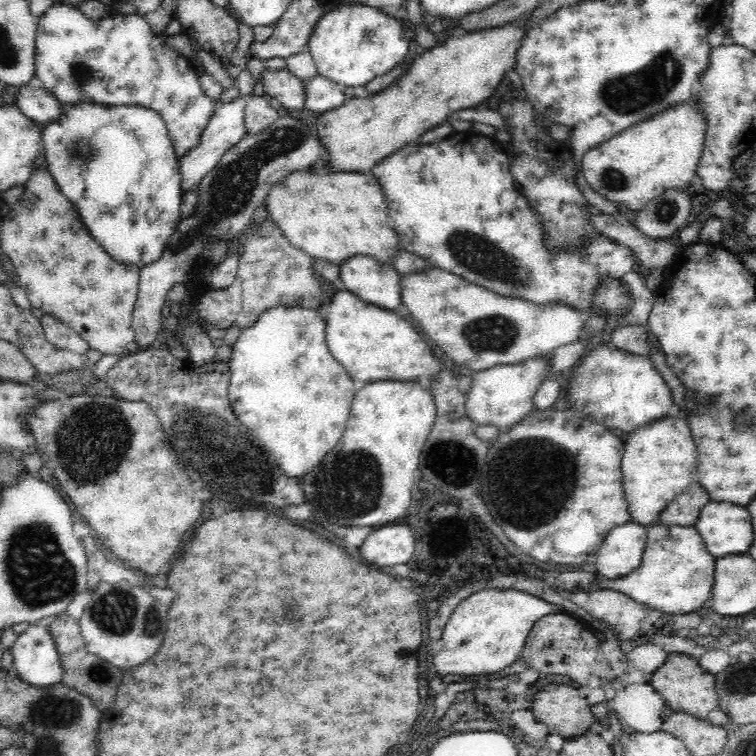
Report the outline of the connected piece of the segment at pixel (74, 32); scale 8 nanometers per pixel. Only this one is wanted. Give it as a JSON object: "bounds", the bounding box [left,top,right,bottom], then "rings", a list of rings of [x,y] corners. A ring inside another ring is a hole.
{"bounds":[35,6,218,158],"rings":[[[50,6],[38,19],[35,48],[35,77],[42,82],[43,89],[53,94],[64,107],[76,106],[82,101],[106,106],[142,104],[162,117],[178,158],[198,146],[200,134],[218,105],[204,93],[196,61],[170,47],[164,33],[157,35],[145,17],[136,13],[113,13],[91,20],[74,6]]]}

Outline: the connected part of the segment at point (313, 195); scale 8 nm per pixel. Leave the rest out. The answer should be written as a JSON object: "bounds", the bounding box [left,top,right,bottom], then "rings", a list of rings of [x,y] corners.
{"bounds":[264,169,404,266],"rings":[[[302,169],[276,183],[264,203],[270,221],[312,260],[340,266],[354,255],[368,255],[379,263],[393,266],[393,258],[404,248],[388,220],[386,195],[382,190],[371,172],[326,171],[323,175],[314,175]]]}

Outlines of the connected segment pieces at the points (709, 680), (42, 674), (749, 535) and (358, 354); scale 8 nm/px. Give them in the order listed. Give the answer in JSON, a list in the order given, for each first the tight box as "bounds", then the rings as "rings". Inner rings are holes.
[{"bounds":[647,653,718,719],"rings":[[[670,653],[664,664],[647,677],[648,685],[662,695],[672,712],[684,711],[699,719],[706,719],[707,714],[718,707],[718,697],[714,691],[714,675],[698,665],[698,660],[684,654]]]},{"bounds":[10,621,64,688],"rings":[[[35,621],[22,631],[10,647],[19,678],[37,688],[63,681],[64,671],[48,625]]]},{"bounds":[694,502,754,559],"rings":[[[708,502],[701,508],[694,528],[716,559],[749,552],[754,538],[750,513],[731,502]]]},{"bounds":[324,289,440,390],"rings":[[[346,289],[340,292],[336,290],[334,298],[331,298],[329,302],[329,307],[324,328],[326,346],[334,359],[350,374],[357,390],[360,390],[368,382],[378,380],[406,382],[406,380],[418,378],[422,372],[430,372],[430,376],[434,376],[440,370],[440,364],[436,362],[432,350],[426,346],[426,342],[422,339],[423,335],[413,320],[402,319],[394,311],[364,302]]]}]

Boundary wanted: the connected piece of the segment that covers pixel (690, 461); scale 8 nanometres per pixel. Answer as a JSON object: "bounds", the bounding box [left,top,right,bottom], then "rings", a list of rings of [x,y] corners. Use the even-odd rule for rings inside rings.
{"bounds":[622,418,696,528],"rings":[[[662,418],[636,430],[626,440],[626,450],[622,456],[624,492],[628,500],[631,520],[648,528],[656,522],[658,514],[666,508],[670,500],[682,494],[696,480],[696,446],[690,436],[690,428],[684,418]]]}

